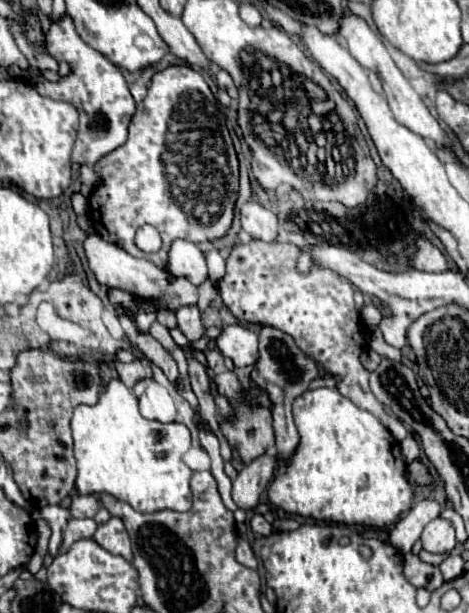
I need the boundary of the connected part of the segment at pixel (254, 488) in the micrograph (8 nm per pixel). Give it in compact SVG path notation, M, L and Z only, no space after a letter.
M259 455L253 463L245 465L243 471L233 481L233 501L241 509L253 509L259 503L259 495L273 479L277 467L277 457Z

